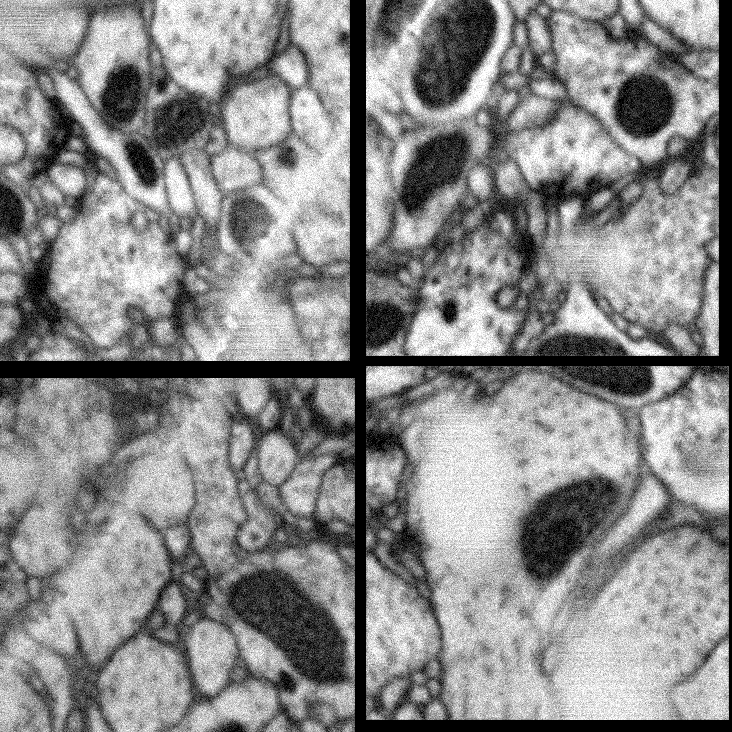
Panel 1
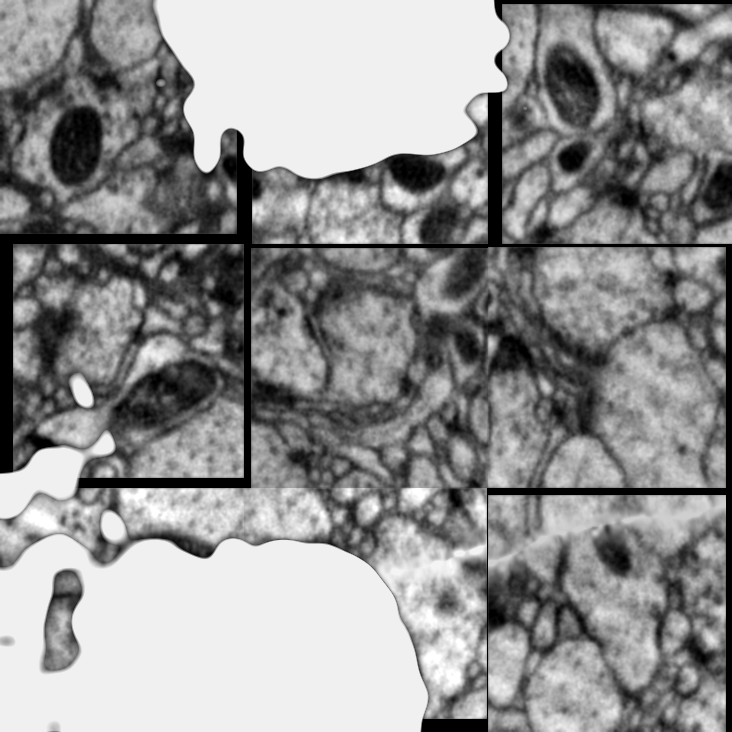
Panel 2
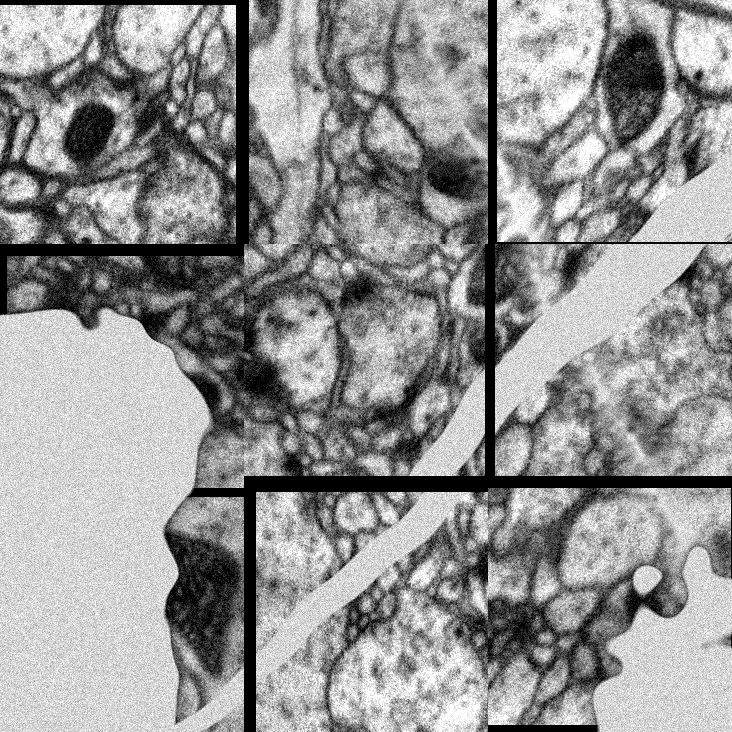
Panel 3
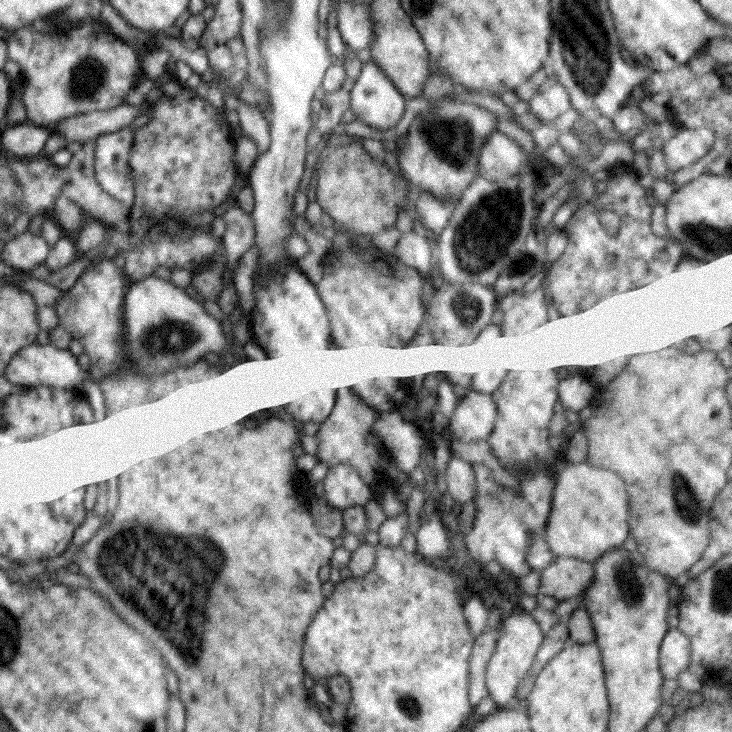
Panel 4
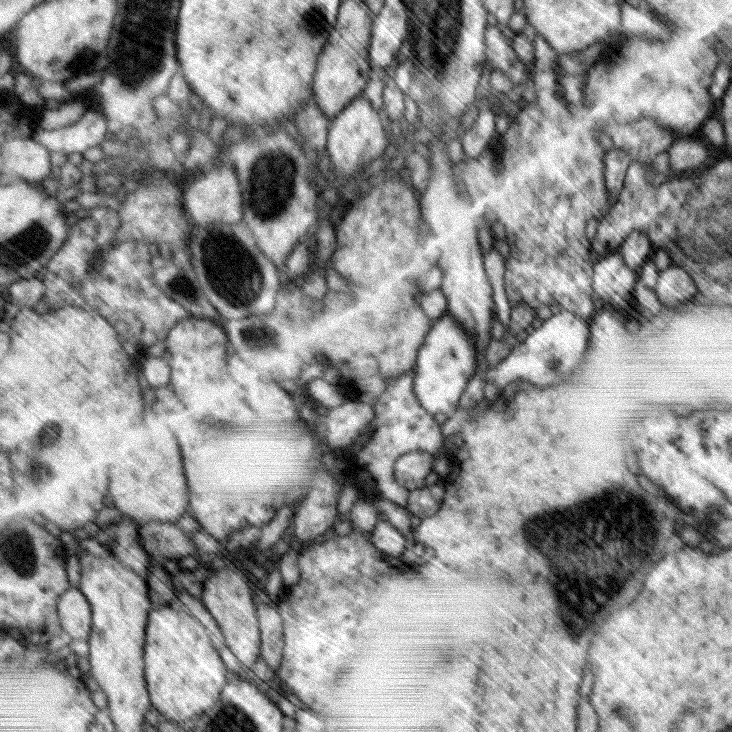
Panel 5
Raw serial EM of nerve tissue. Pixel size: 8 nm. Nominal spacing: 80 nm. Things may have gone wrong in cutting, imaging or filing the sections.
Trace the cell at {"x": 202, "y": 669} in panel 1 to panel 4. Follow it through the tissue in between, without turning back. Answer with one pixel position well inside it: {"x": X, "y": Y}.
{"x": 518, "y": 638}

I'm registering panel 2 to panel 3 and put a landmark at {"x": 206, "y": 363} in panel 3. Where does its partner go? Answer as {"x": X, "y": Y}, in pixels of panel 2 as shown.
{"x": 201, "y": 348}

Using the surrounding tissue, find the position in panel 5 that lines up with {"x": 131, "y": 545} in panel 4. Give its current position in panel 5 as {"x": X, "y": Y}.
{"x": 615, "y": 513}

